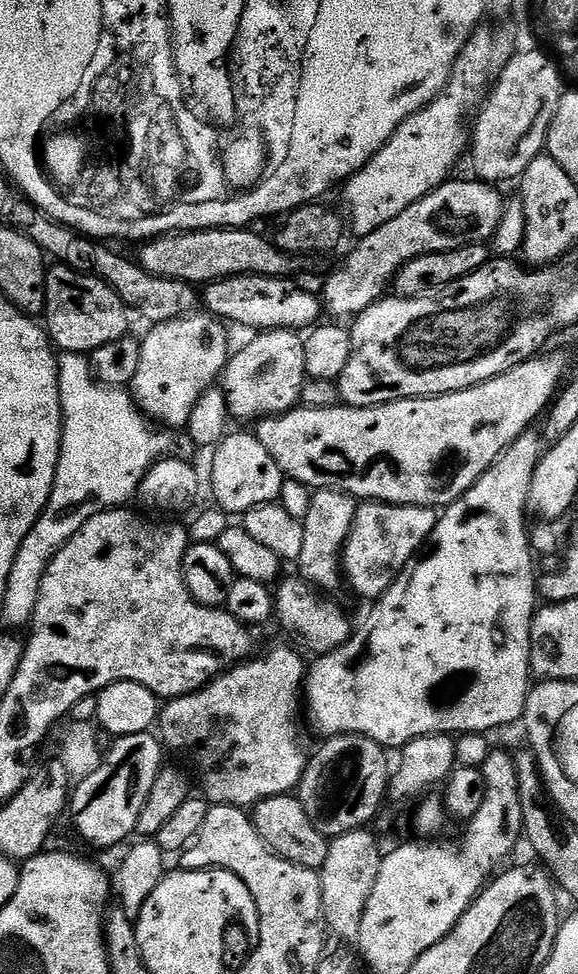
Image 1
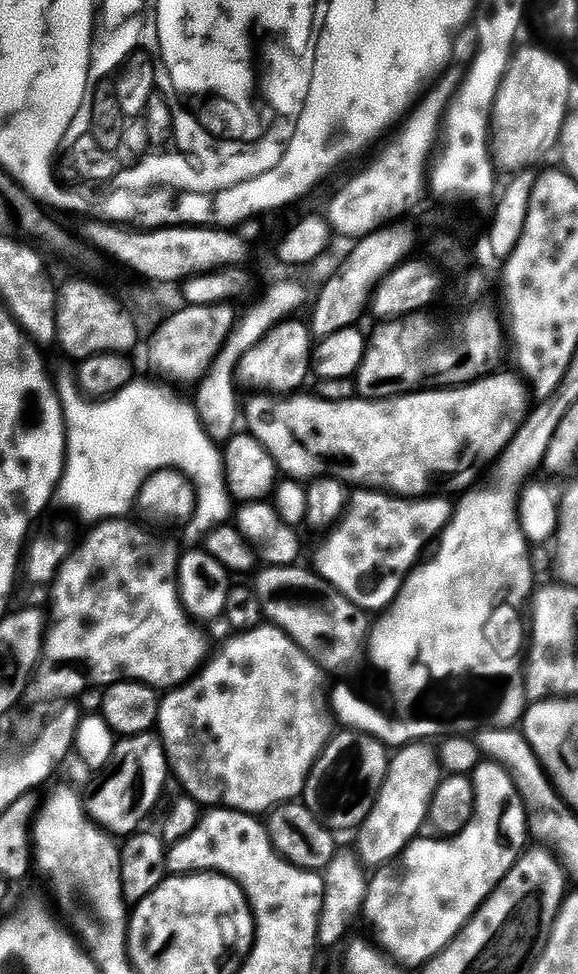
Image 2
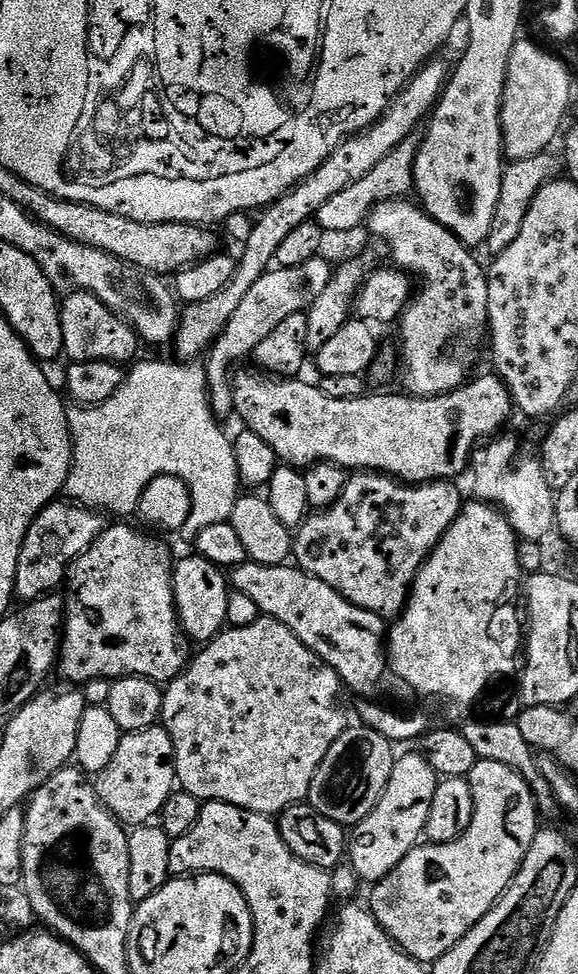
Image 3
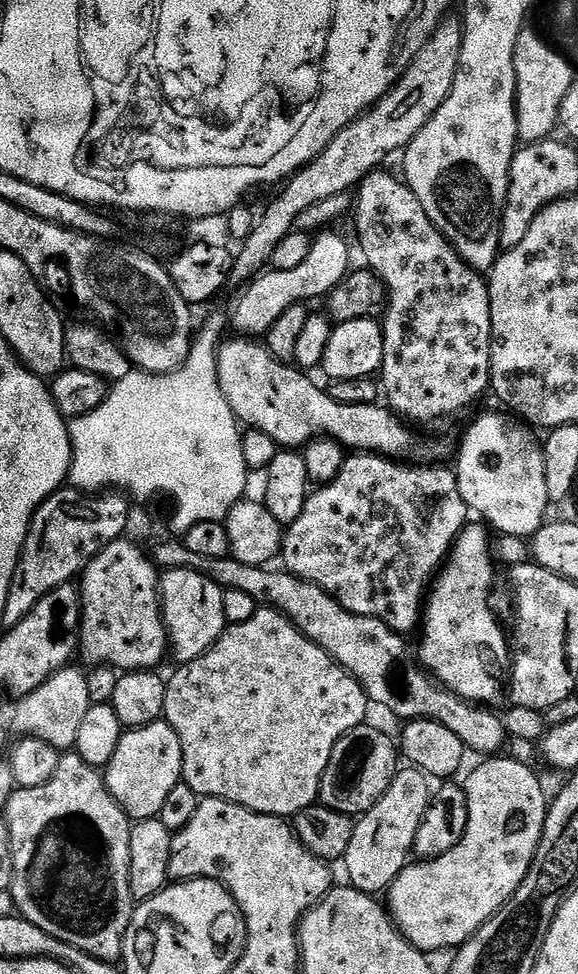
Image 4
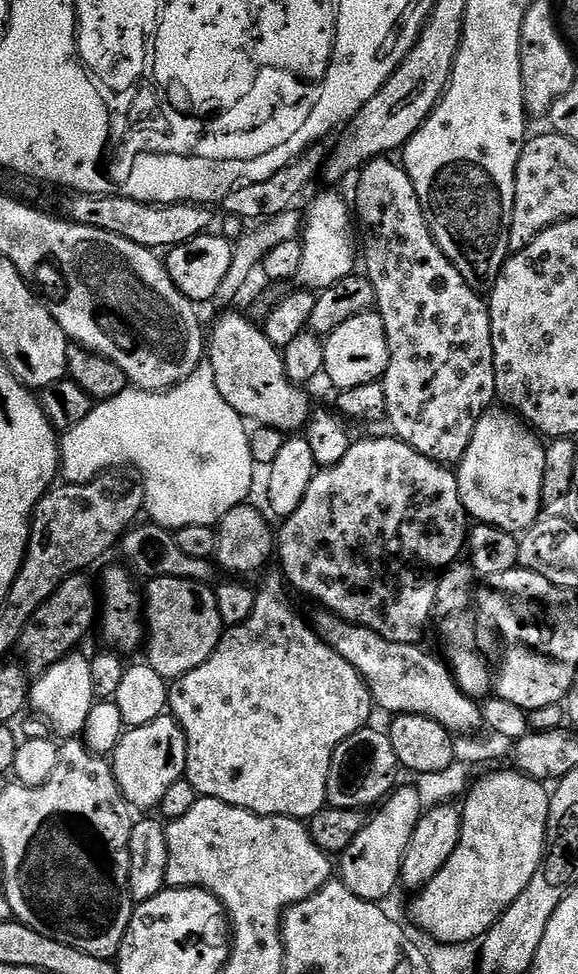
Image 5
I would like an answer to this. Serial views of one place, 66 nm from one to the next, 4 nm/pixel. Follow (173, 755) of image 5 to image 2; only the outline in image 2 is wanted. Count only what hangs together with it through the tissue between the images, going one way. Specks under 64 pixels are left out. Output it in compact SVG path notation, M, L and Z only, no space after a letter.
M156 734L123 737L101 776L104 777L97 782L96 789L86 796L88 816L113 837L127 838L143 825L140 823L151 814L164 792L164 783L170 780L164 743Z

